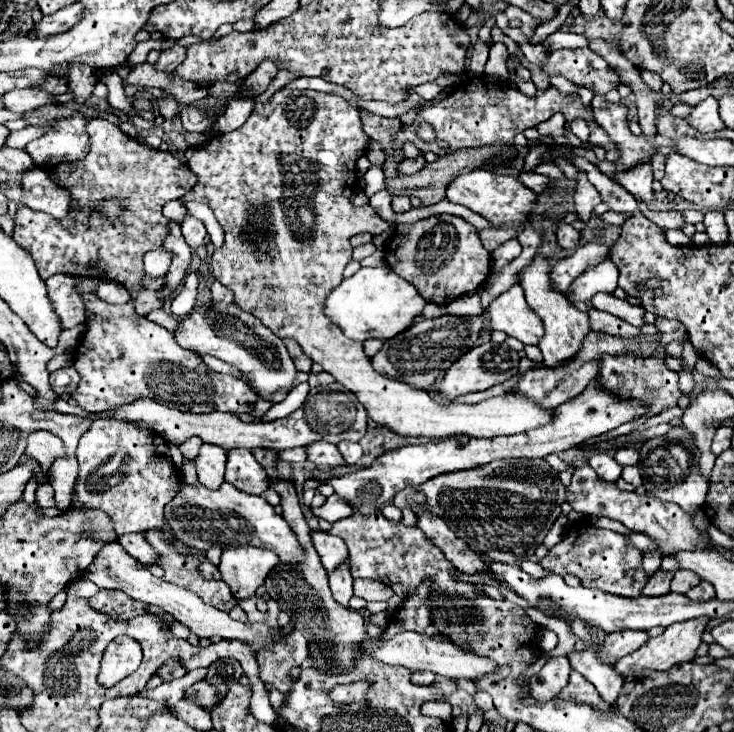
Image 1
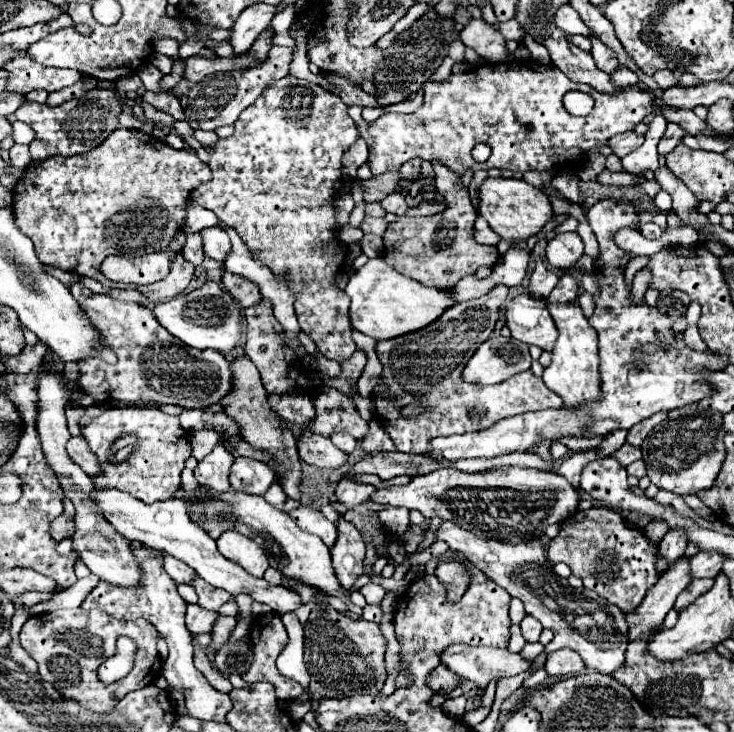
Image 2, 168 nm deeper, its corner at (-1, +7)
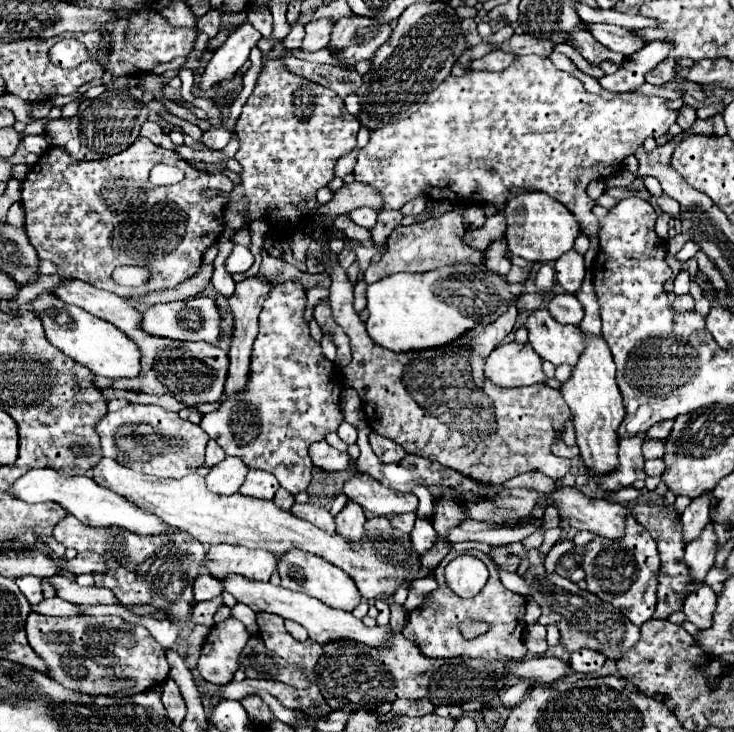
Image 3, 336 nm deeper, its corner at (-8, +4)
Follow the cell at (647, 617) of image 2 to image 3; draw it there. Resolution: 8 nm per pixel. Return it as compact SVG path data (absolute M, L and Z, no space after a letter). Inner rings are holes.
M712 524L704 528L700 538L696 538L692 544L686 546L684 560L690 570L690 584L700 584L706 578L708 570L714 566L714 556L716 556L714 546L716 546L716 536L712 532Z

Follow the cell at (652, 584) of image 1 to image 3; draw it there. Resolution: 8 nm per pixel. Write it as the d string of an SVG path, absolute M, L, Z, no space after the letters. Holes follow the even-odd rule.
M710 494L694 498L692 504L684 510L684 514L680 516L684 544L690 544L692 540L696 540L702 534L702 530L710 522L710 514L708 512L710 512Z

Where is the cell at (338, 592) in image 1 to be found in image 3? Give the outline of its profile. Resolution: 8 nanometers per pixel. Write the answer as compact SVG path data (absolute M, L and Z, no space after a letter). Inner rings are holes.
M348 502L342 512L336 516L336 530L340 536L346 538L346 542L350 544L352 550L362 548L362 538L364 538L364 510L360 508L360 504Z

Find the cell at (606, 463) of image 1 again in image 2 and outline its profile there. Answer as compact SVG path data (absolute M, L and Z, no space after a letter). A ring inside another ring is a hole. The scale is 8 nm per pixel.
M625 443L623 447L619 447L611 457L615 457L623 467L627 467L629 463L641 459L641 447L633 447L629 443Z

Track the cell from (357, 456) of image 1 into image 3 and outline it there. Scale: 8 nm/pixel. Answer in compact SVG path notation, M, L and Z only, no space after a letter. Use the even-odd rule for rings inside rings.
M342 422L342 424L340 424L338 436L340 436L340 440L346 442L348 446L350 446L350 444L356 444L356 428L354 428L352 424L348 424L348 422Z

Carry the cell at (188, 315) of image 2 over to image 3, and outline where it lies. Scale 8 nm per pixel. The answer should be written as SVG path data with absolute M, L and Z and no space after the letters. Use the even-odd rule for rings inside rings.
M194 296L180 302L168 302L168 304L154 304L142 314L142 328L148 334L174 338L174 340L190 340L190 342L206 342L206 344L218 344L220 342L220 310L216 306L214 298L208 296Z

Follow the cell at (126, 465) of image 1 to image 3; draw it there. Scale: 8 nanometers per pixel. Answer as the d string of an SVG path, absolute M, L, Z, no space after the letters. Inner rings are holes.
M128 404L118 412L108 412L96 424L96 432L100 436L100 448L104 456L114 458L136 472L158 478L184 478L194 474L196 468L204 464L204 448L210 440L198 424L178 418L176 412L168 412L160 406L140 404Z

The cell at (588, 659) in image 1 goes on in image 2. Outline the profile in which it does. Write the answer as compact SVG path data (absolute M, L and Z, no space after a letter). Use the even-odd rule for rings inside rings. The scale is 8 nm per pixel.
M451 521L441 525L435 539L445 541L453 551L463 553L467 561L483 569L483 573L509 591L511 597L521 599L525 611L539 619L545 629L553 631L555 637L545 647L545 653L569 647L581 655L585 667L605 675L611 675L625 663L625 649L629 643L629 625L625 625L625 613L597 593L589 589L573 589L567 579L555 575L553 563L545 557L545 549L539 541L523 541L517 545L493 541L477 537Z

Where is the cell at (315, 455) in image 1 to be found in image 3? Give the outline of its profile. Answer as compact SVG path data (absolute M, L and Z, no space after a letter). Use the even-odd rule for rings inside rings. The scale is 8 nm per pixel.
M324 440L310 444L310 458L312 458L314 466L318 466L322 470L346 470L346 468L350 468L350 462L352 462L348 452L340 452Z

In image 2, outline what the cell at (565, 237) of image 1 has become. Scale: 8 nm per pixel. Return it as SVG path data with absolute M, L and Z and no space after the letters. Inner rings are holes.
M559 233L547 243L547 261L555 269L571 269L583 255L583 241L577 233Z

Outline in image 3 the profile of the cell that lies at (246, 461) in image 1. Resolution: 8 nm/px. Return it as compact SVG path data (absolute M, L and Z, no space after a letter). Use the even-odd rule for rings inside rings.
M248 470L248 476L246 476L244 484L240 486L240 494L260 498L260 500L272 500L278 488L280 488L280 484L270 472L266 472L266 470Z

